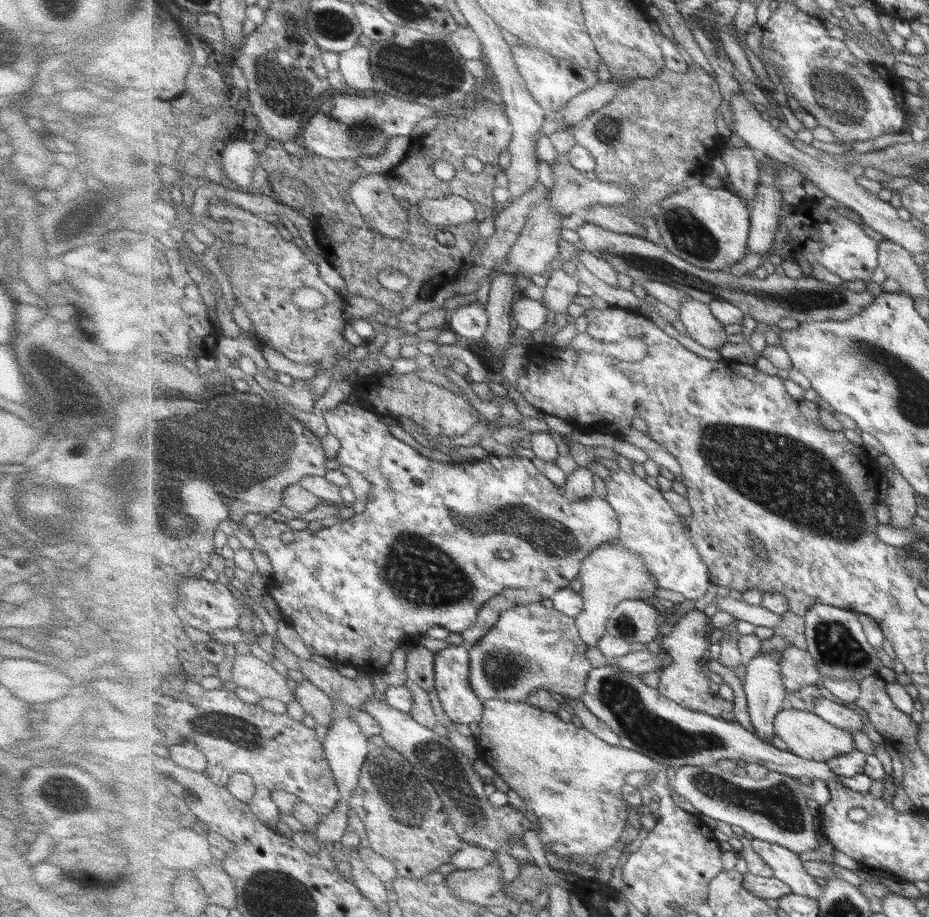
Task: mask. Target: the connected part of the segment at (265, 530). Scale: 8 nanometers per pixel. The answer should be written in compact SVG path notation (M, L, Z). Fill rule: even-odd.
M341 403L335 409L323 412L324 419L328 426L328 432L334 435L340 442L340 449L335 458L341 465L349 466L361 474L370 484L371 490L365 501L366 510L359 514L354 514L351 518L341 520L331 528L322 528L317 532L310 533L309 530L290 530L294 539L290 543L281 540L281 536L289 528L284 528L283 523L262 518L259 523L251 529L253 539L267 554L272 564L272 574L269 578L267 592L277 602L283 620L291 625L302 639L305 647L311 654L319 654L328 660L348 663L353 665L358 671L367 671L370 673L382 673L384 666L391 662L393 652L399 648L400 644L414 644L415 640L426 634L429 628L433 626L443 627L451 633L462 635L463 632L471 629L478 620L478 614L489 600L494 599L497 595L502 594L504 590L521 588L534 588L538 594L544 598L551 599L552 596L571 584L580 575L580 568L583 560L590 555L596 548L615 542L618 540L620 522L616 510L603 498L594 495L585 501L569 502L565 499L563 487L559 487L533 464L530 458L525 458L520 452L519 455L510 457L498 457L489 454L482 459L466 460L462 462L439 462L423 456L409 444L403 443L401 439L393 437L388 432L388 427L378 421L378 416L365 409L363 406ZM502 550L513 552L511 560L503 560L498 557ZM429 552L441 552L443 560L429 560Z

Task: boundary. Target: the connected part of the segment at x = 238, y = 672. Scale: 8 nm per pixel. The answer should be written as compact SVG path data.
M249 653L234 654L232 679L236 686L256 692L261 698L275 698L285 705L296 700L289 678L273 669L271 663Z

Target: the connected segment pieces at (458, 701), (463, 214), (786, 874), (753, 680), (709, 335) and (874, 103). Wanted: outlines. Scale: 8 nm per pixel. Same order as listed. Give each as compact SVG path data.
M448 645L436 652L435 662L435 686L438 700L445 714L450 720L457 724L471 724L482 719L484 701L481 700L471 688L470 683L470 649L466 645Z
M455 194L440 199L425 199L417 205L423 218L441 230L474 222L477 218L477 208L474 204Z
M757 839L752 841L752 848L771 866L773 877L790 886L792 894L819 901L819 897L823 895L823 887L806 872L803 860L795 852Z
M781 652L757 655L747 667L747 676L744 678L744 691L748 698L748 711L754 724L754 732L764 741L771 740L776 734L775 719L785 708L786 690L780 671L779 657Z
M690 296L679 312L686 326L686 335L702 347L717 351L728 343L724 324L712 313L708 304Z
M782 2L772 12L770 19L762 27L762 56L774 70L779 70L788 80L788 88L794 99L806 109L819 125L828 128L839 143L853 144L865 142L881 134L901 133L905 118L905 96L900 78L883 76L877 72L873 62L867 63L857 59L843 40L831 38L823 20L802 12L792 2Z

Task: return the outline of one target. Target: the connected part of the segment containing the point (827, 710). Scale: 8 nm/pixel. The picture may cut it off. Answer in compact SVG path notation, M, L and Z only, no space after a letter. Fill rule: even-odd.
M819 695L814 704L814 712L823 717L823 720L829 721L847 732L863 730L863 718L851 708L845 707L845 703L837 704L837 702Z

